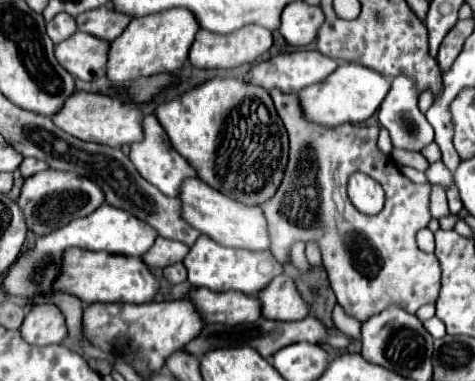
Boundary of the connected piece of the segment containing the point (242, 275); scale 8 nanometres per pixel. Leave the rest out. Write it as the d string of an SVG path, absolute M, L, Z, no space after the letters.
M200 235L190 253L184 257L188 269L188 281L194 287L208 287L210 291L242 291L246 295L258 295L276 275L284 273L284 267L274 259L270 251L246 251L218 245L208 235Z

